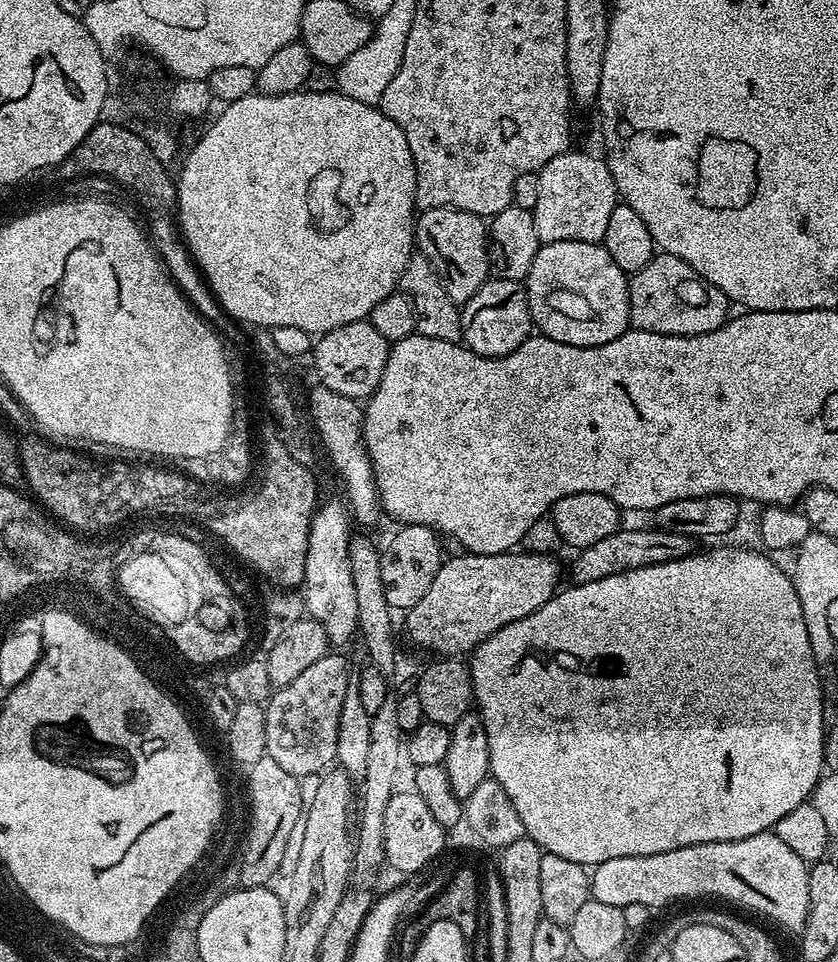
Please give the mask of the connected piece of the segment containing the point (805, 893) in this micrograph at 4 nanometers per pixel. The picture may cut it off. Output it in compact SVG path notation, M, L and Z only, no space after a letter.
M775 831L759 832L750 838L742 838L741 840L727 840L726 842L714 842L713 844L695 844L694 846L686 846L678 850L670 850L662 854L650 854L649 856L627 856L626 858L610 858L606 862L595 865L590 872L590 896L591 899L598 902L607 902L609 906L618 906L625 908L631 904L646 904L649 906L657 906L656 904L668 904L671 900L684 900L687 896L721 896L724 900L729 900L732 904L741 904L744 908L753 908L756 912L761 912L764 916L769 916L772 920L777 920L784 928L789 928L793 934L799 933L803 929L806 918L808 917L808 907L810 906L810 882L808 881L809 865L802 858L798 858L798 854L794 854L794 850L790 850L790 846L786 846L786 842L782 842L782 838L776 836Z

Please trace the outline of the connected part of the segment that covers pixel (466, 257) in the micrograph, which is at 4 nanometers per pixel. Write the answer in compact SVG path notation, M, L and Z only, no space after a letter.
M425 208L415 217L414 240L419 251L438 270L446 294L462 306L489 279L488 229L479 216L457 208Z

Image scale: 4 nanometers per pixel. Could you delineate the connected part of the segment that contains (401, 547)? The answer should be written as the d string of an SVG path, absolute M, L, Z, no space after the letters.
M406 524L397 529L392 541L380 552L381 582L389 608L407 610L420 601L426 590L430 590L430 582L434 582L434 574L438 574L442 563L442 540L433 528L421 524Z

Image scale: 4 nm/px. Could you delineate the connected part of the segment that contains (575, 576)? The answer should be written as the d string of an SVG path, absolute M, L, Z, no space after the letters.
M655 526L649 528L621 527L620 531L610 534L610 538L601 538L594 546L586 546L575 553L576 561L572 564L572 584L594 582L598 578L621 576L624 572L638 570L655 564L665 564L671 560L681 560L683 556L693 555L693 537L661 532Z

